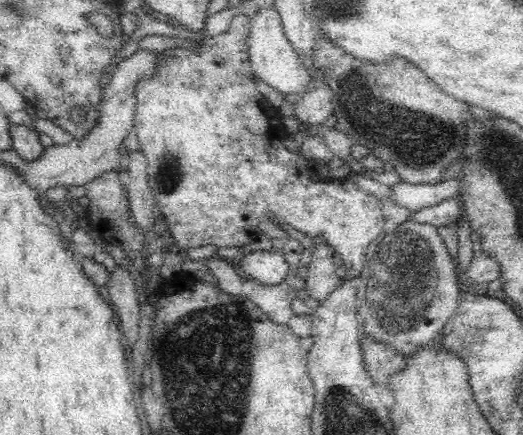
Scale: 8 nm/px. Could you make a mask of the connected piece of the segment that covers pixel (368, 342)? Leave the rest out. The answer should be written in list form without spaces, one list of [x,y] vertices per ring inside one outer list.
[[[362,329],[360,335],[360,343],[363,353],[364,365],[368,375],[372,378],[372,382],[380,391],[387,391],[390,393],[390,376],[392,374],[398,373],[406,365],[404,356],[393,351],[393,347],[391,347],[391,345],[387,345],[387,343],[383,343],[383,341],[375,341],[373,337],[369,337],[369,333],[363,335]]]

